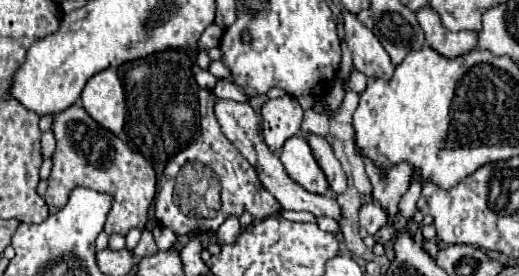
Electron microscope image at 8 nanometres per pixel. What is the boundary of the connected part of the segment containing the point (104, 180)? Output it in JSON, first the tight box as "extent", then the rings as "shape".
{"extent":[46,100,156,236],"shape":[[[78,100],[68,110],[54,116],[52,132],[56,138],[56,150],[52,154],[52,174],[48,178],[46,204],[50,208],[64,208],[68,194],[76,186],[86,186],[100,192],[110,192],[114,196],[112,210],[106,220],[106,234],[118,232],[126,236],[130,228],[144,228],[148,218],[148,208],[156,196],[156,174],[150,162],[142,154],[132,152],[124,140],[112,132],[98,126]]]}

